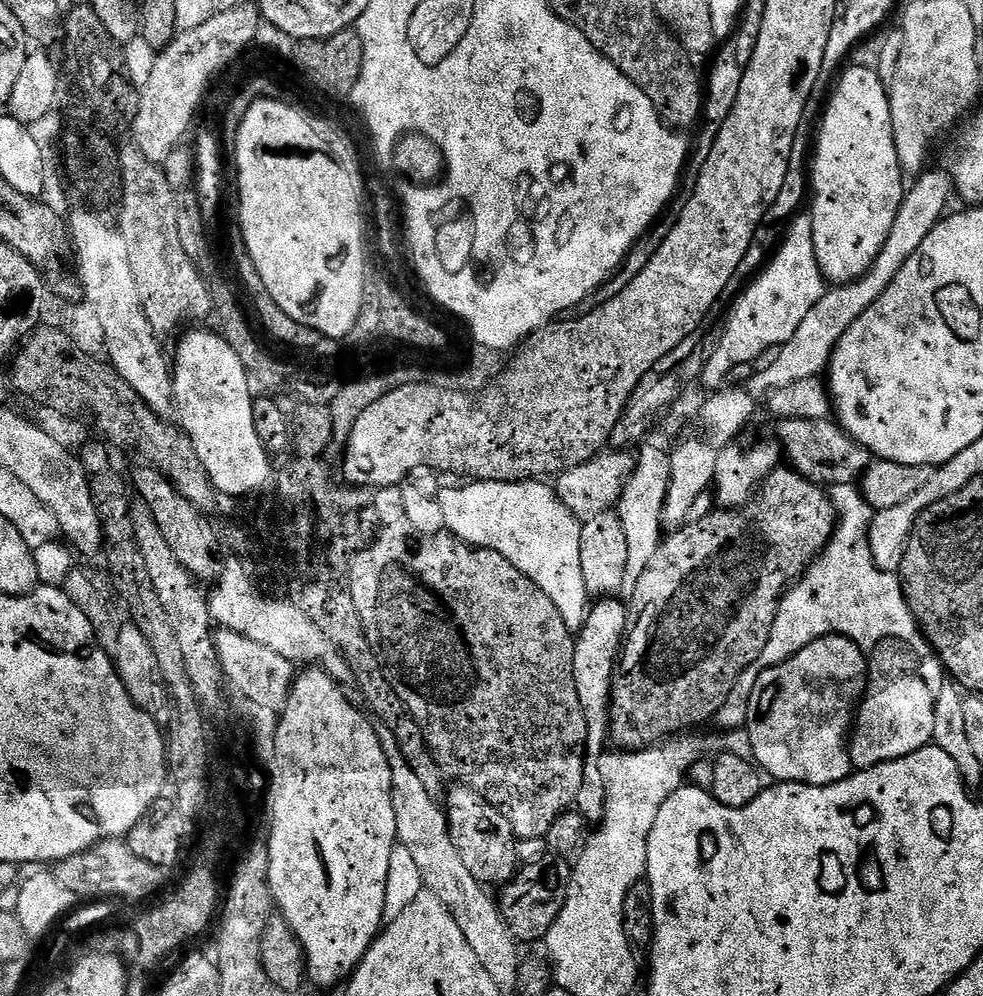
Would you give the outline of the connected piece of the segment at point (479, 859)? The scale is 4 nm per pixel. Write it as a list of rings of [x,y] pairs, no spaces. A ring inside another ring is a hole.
[[[459,790],[447,797],[446,815],[448,818],[448,832],[452,836],[454,846],[466,862],[466,870],[474,874],[479,884],[491,886],[503,886],[516,875],[516,852],[512,847],[518,844],[516,835],[512,833],[512,827],[507,818],[488,803],[484,797],[471,790]]]

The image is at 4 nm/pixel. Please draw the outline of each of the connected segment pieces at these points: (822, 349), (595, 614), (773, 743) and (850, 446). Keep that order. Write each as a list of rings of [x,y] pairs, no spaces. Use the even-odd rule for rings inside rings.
[[[928,172],[913,188],[911,185],[907,189],[903,204],[900,205],[894,226],[867,274],[859,280],[853,280],[851,284],[832,286],[825,291],[817,306],[814,306],[802,320],[794,338],[775,353],[776,358],[766,368],[751,378],[748,384],[751,392],[764,396],[779,387],[821,377],[827,371],[827,365],[831,363],[837,342],[873,302],[882,298],[882,294],[892,285],[902,266],[920,249],[924,239],[936,229],[945,215],[944,207],[951,196],[954,196],[954,180],[949,173],[947,176],[944,172]]]
[[[600,598],[591,605],[584,627],[575,637],[576,649],[572,659],[572,677],[578,690],[580,705],[588,727],[588,748],[603,749],[610,736],[610,705],[612,681],[618,667],[618,657],[630,628],[628,608],[620,598]]]
[[[839,635],[824,636],[794,653],[791,660],[781,666],[766,669],[759,676],[760,697],[756,700],[756,709],[751,709],[750,723],[746,728],[752,739],[751,755],[755,763],[769,777],[772,775],[776,782],[826,786],[851,776],[854,769],[850,751],[850,725],[858,701],[865,694],[868,679],[869,661],[865,649]]]
[[[827,418],[807,420],[785,420],[781,419],[776,425],[775,439],[783,449],[783,455],[787,463],[791,465],[800,475],[805,476],[811,484],[831,486],[834,484],[853,484],[861,479],[868,465],[873,462],[874,457],[867,448],[858,443],[852,436],[849,436],[839,423],[826,420]]]

